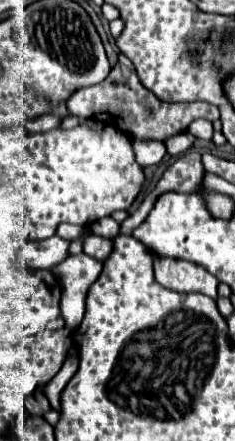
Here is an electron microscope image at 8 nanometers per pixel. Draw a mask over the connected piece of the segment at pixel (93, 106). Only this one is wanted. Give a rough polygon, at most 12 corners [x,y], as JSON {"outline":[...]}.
{"outline":[[119,55],[67,109],[139,141],[167,141],[211,103],[165,103]]}

